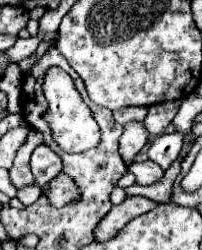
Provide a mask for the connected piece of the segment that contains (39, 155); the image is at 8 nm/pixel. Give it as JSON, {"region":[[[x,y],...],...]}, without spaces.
{"region":[[[37,146],[31,154],[31,172],[35,176],[35,182],[41,186],[43,194],[47,190],[47,180],[51,180],[51,176],[57,176],[63,170],[59,156],[47,148],[47,146]]]}

